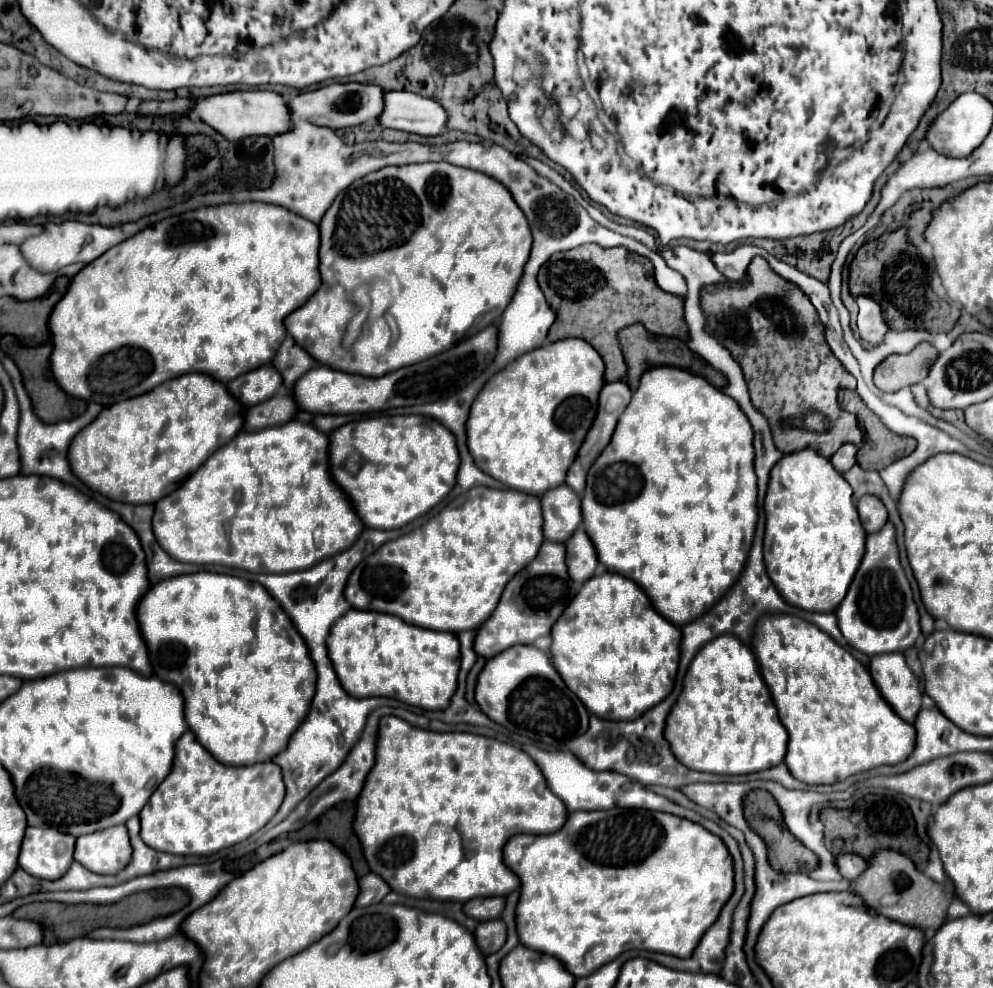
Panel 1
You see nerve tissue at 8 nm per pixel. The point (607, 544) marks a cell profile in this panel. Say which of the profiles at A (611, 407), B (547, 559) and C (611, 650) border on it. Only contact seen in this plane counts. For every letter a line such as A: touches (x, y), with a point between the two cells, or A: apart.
A: touches (606, 445)
B: apart
C: touches (646, 596)

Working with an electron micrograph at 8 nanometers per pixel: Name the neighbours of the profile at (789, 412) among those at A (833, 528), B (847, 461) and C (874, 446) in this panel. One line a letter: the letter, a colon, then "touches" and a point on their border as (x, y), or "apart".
A: touches (809, 449)
B: touches (842, 445)
C: touches (851, 413)

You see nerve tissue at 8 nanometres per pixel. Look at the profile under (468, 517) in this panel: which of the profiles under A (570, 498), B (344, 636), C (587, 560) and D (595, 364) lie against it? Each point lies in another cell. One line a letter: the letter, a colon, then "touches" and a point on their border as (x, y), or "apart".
A: touches (543, 519)
B: touches (403, 620)
C: apart
D: touches (525, 492)

